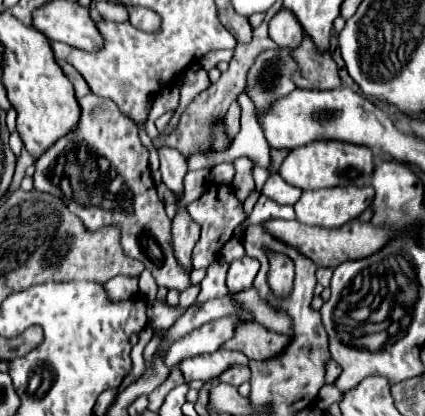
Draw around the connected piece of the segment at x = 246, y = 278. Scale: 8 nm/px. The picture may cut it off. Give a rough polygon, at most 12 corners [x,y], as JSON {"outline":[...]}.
{"outline":[[233,260],[227,272],[229,292],[251,288],[259,260]]}

